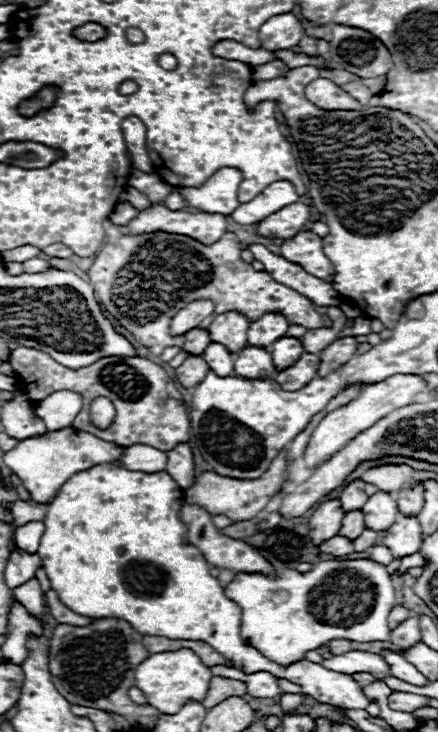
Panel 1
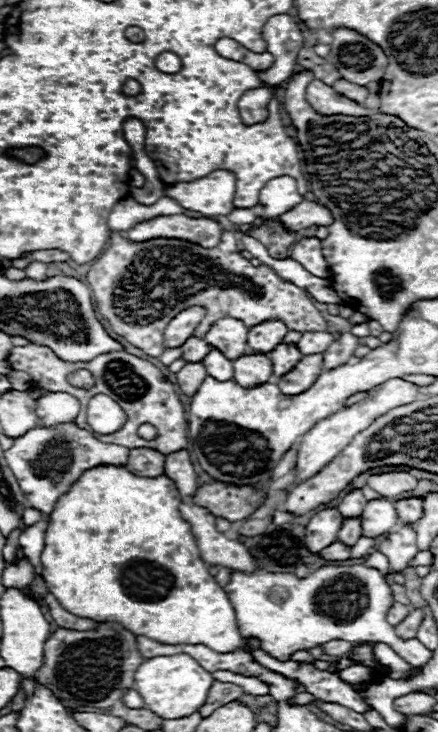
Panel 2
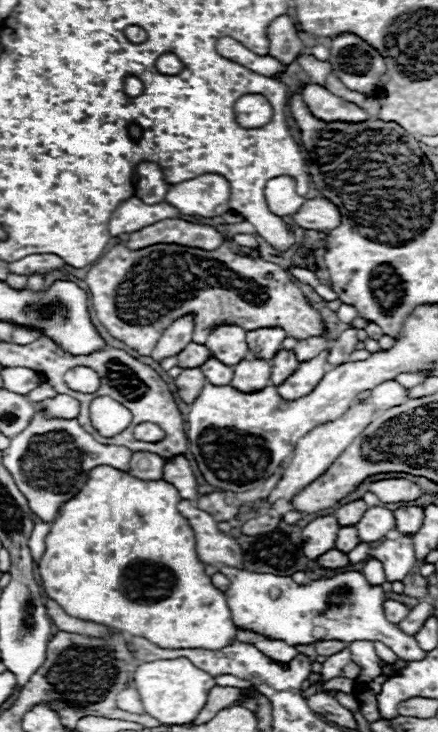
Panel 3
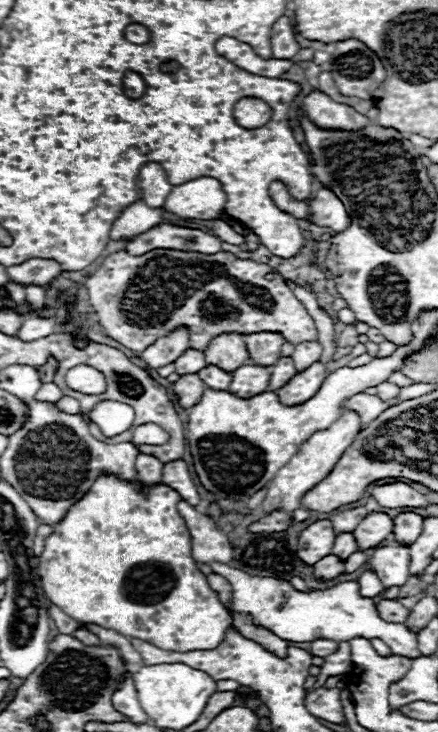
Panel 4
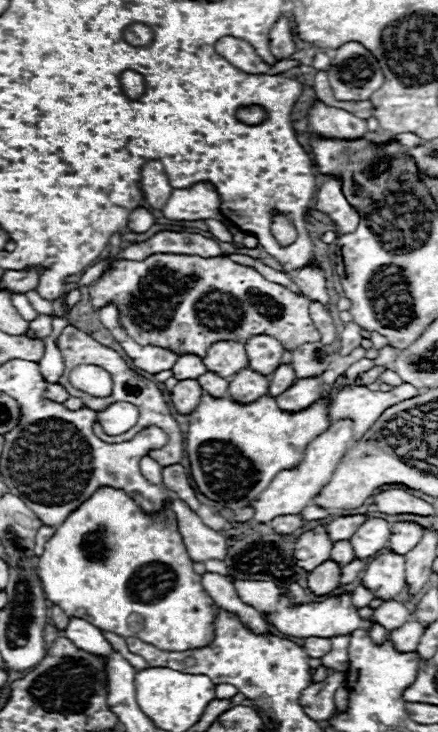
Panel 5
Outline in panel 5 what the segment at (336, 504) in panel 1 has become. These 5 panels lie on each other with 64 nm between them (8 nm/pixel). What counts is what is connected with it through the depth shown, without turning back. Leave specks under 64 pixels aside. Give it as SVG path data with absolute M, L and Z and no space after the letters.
M316 526L314 530L308 530L298 538L294 546L294 558L298 566L310 572L316 566L320 566L326 558L330 558L330 550L332 540L326 526Z

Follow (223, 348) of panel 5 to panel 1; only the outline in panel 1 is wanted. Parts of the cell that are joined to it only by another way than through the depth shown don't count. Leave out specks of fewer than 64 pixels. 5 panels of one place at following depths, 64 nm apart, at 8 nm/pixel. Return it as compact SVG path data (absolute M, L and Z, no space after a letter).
M234 310L226 314L218 314L208 326L210 340L222 342L232 354L238 354L242 348L248 346L248 340L246 340L248 326L250 326L250 320L244 318L244 314L238 314Z

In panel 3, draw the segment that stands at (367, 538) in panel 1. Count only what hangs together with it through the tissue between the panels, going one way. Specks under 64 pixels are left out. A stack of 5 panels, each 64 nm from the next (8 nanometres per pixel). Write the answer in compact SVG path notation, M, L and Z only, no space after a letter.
M360 542L360 544L348 554L350 564L356 564L356 562L364 562L364 560L368 560L368 558L370 558L370 550L372 550L372 544Z

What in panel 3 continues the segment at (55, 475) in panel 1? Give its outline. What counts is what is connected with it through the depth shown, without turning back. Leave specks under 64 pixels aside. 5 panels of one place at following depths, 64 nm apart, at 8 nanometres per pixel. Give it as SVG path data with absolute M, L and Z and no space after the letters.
M40 410L36 412L30 426L22 430L18 436L14 436L10 446L2 454L4 454L2 464L6 466L6 470L10 470L18 490L22 490L32 512L44 522L52 522L56 518L58 508L82 488L92 468L106 464L128 472L132 458L132 450L126 446L96 442L92 434L88 434L76 422L76 418L50 420Z

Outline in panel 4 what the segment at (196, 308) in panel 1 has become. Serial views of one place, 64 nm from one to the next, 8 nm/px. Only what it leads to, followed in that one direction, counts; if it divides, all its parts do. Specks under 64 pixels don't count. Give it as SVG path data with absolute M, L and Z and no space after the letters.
M176 328L172 334L158 338L146 352L138 354L144 362L148 362L152 368L166 366L174 362L190 344L190 334L186 328Z

